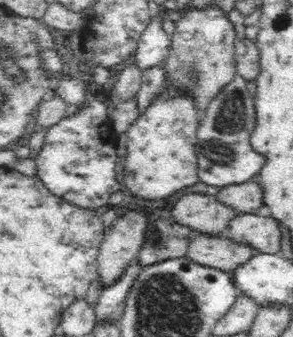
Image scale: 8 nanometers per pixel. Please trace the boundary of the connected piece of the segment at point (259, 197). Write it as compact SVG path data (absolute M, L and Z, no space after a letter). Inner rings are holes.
M254 181L221 187L215 197L237 213L256 213L264 205L264 196L260 183Z

